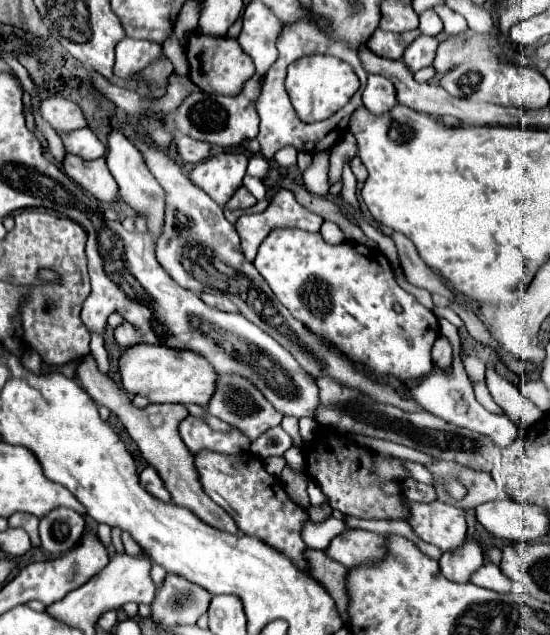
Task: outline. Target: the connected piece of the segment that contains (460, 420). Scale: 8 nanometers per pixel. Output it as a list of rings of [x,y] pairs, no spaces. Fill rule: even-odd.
[[[445,319],[439,320],[440,334],[447,336],[453,348],[453,372],[451,374],[429,374],[425,376],[417,386],[409,386],[409,396],[415,398],[427,412],[431,412],[437,418],[443,418],[445,422],[451,422],[461,428],[477,430],[479,434],[485,434],[497,442],[497,446],[509,446],[519,438],[519,426],[505,414],[491,414],[487,412],[475,398],[473,386],[465,374],[465,368],[461,364],[461,341],[458,329]]]

